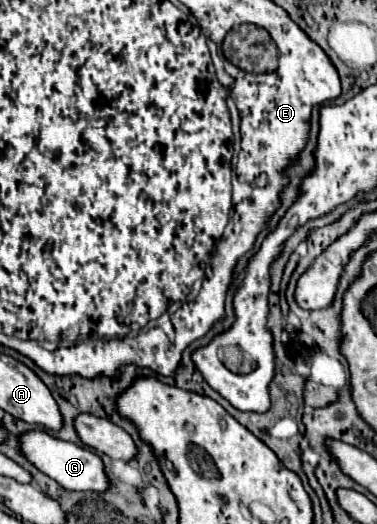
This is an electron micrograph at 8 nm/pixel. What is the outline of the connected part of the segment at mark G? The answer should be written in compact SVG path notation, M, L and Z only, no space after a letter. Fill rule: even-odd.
M24 431L20 435L20 451L22 455L26 455L26 459L40 469L44 475L52 477L56 483L60 483L64 489L72 489L72 491L106 491L108 489L108 477L104 473L104 465L102 459L80 445L56 439L52 435L48 435L46 431Z

